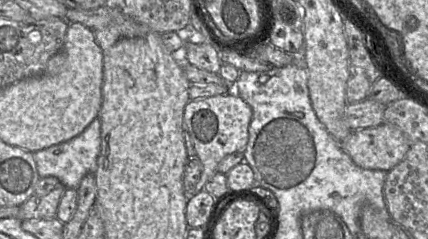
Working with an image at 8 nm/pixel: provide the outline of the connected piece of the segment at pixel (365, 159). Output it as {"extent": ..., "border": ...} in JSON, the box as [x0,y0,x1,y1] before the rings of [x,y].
{"extent":[341,123,410,171],"border":[[[387,123],[353,131],[341,146],[357,166],[385,171],[399,164],[410,148],[404,132]]]}

